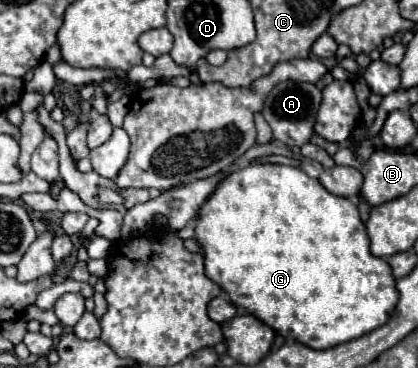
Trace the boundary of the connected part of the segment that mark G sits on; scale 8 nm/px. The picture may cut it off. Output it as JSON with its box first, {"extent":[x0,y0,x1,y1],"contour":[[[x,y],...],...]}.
{"extent":[195,163,399,349],"contour":[[[259,163],[259,165],[247,165],[245,169],[239,169],[231,175],[227,175],[219,183],[215,193],[201,207],[201,213],[199,213],[199,219],[197,219],[197,225],[195,225],[195,237],[197,237],[197,241],[199,241],[199,245],[203,247],[203,253],[205,253],[205,273],[207,273],[207,277],[211,281],[215,281],[229,295],[233,305],[247,309],[247,313],[261,319],[265,325],[275,329],[285,339],[299,341],[299,343],[303,343],[311,349],[329,349],[329,347],[335,347],[337,343],[357,339],[357,337],[369,333],[371,329],[377,329],[377,327],[385,325],[389,315],[395,311],[395,305],[397,305],[397,299],[399,299],[397,281],[393,277],[393,271],[391,271],[389,263],[381,257],[371,255],[369,237],[367,237],[365,225],[359,217],[357,205],[347,197],[331,195],[317,179],[309,177],[299,167]]]}

